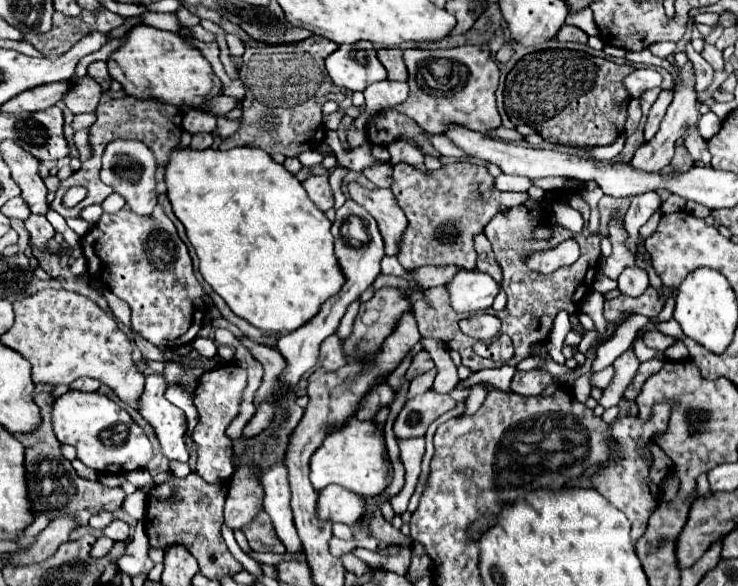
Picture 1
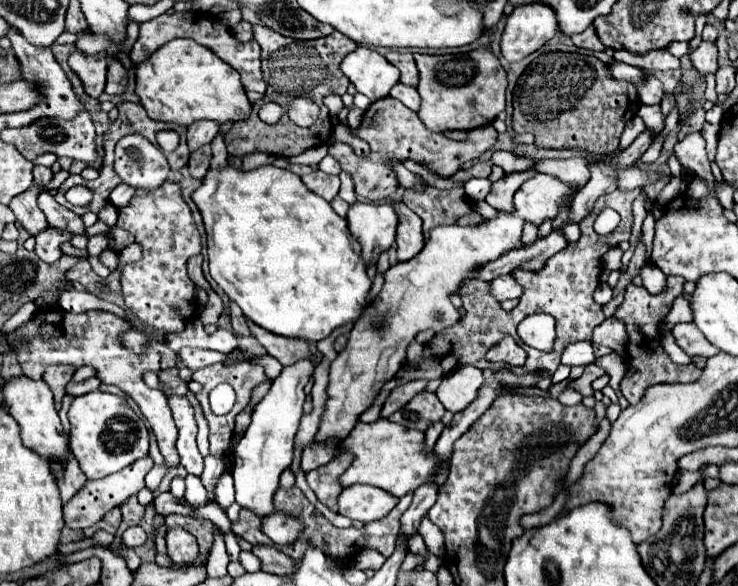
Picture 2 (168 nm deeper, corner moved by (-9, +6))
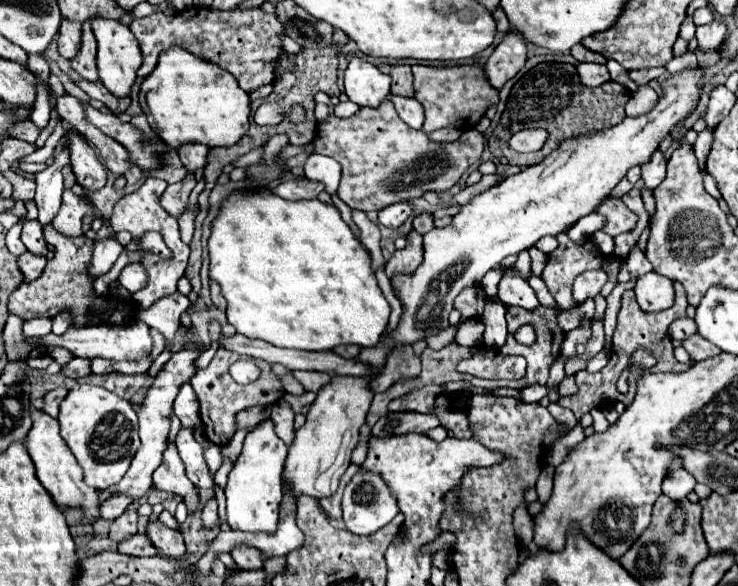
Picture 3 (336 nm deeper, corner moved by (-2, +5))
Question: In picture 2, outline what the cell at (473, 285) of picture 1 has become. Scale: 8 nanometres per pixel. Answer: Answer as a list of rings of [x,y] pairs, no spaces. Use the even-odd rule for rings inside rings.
[[[497,276],[495,280],[491,280],[489,284],[489,294],[497,300],[497,302],[503,302],[507,298],[519,298],[521,296],[521,286],[511,280],[511,276]]]

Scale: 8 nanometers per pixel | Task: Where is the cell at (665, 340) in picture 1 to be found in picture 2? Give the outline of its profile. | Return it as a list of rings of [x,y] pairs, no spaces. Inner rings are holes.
[[[683,322],[675,324],[671,334],[673,334],[677,346],[689,356],[699,354],[699,356],[709,358],[709,356],[715,356],[719,352],[719,348],[715,348],[711,342],[707,342],[707,338],[699,332],[699,328],[695,328],[693,322],[689,322],[689,324],[683,324]]]

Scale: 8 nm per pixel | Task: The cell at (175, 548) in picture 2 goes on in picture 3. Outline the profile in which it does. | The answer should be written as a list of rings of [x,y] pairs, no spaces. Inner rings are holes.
[[[160,521],[148,523],[146,535],[148,535],[148,539],[154,543],[154,547],[156,547],[164,557],[182,559],[182,555],[186,553],[186,547],[184,547],[184,541],[182,541],[180,531],[170,529],[170,527],[166,527],[164,523],[160,523]]]

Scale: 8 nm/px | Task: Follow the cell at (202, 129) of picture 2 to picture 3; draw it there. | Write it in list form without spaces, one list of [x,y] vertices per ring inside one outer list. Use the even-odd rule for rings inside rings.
[[[188,143],[188,145],[182,145],[182,147],[178,149],[178,155],[180,155],[180,161],[184,163],[184,167],[186,167],[190,173],[198,173],[198,171],[204,169],[204,165],[206,165],[208,147],[206,147],[206,145]]]

